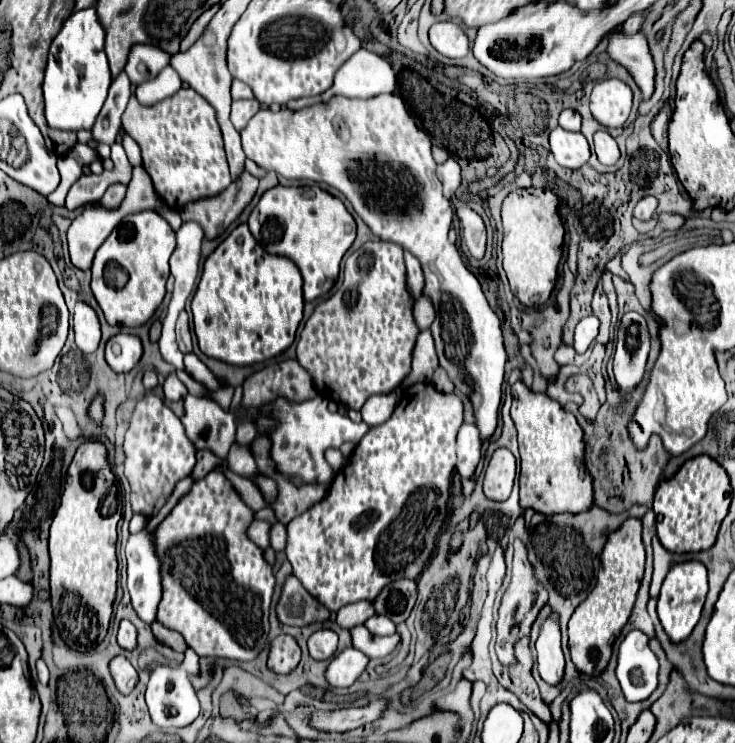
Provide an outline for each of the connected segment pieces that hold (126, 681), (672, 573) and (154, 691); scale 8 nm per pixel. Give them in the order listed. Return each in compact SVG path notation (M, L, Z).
M118 655L110 661L110 673L112 673L112 679L114 679L118 691L122 695L130 695L138 683L138 673L132 667L132 663L124 655Z
M688 561L670 567L658 597L658 617L672 643L682 643L684 639L688 639L688 635L692 633L692 629L700 619L706 593L708 593L708 579L706 579L706 567L702 563Z
M158 665L152 669L148 689L146 689L146 705L150 709L152 721L158 727L186 727L200 713L196 689L192 687L188 675L180 667L174 667L174 665Z

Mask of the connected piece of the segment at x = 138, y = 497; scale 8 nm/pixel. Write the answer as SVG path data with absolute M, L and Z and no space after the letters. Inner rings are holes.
M146 395L138 401L130 427L124 439L124 475L130 483L130 503L132 511L144 517L154 517L166 503L168 495L172 495L176 483L188 477L196 465L196 447L186 437L182 421L174 415L174 411L164 405L164 401L156 395Z

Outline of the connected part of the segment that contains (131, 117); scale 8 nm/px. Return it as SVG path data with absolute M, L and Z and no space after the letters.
M192 87L180 89L176 95L162 99L152 107L140 105L132 95L122 115L122 127L140 145L142 165L150 175L158 197L168 207L180 211L186 203L218 195L230 185L232 179L216 111Z

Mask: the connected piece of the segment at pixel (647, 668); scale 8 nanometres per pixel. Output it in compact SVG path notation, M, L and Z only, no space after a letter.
M630 631L626 639L620 645L618 651L618 667L616 667L616 677L620 681L622 693L628 701L644 701L652 695L652 691L658 685L658 659L648 647L648 637L642 631Z

